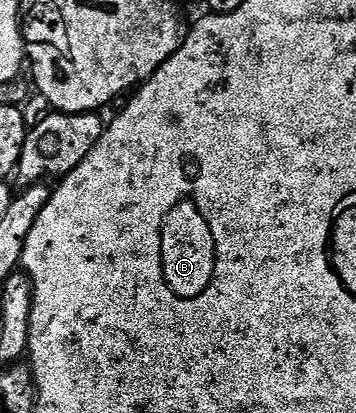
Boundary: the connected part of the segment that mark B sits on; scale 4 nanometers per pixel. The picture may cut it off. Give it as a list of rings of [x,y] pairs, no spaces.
[[[181,203],[172,209],[164,209],[164,213],[166,217],[160,217],[160,225],[156,225],[160,285],[172,293],[172,301],[200,301],[200,297],[212,297],[212,285],[216,285],[216,265],[220,265],[220,245],[216,245],[216,233],[208,233],[207,228],[201,227],[202,218],[194,203]]]

